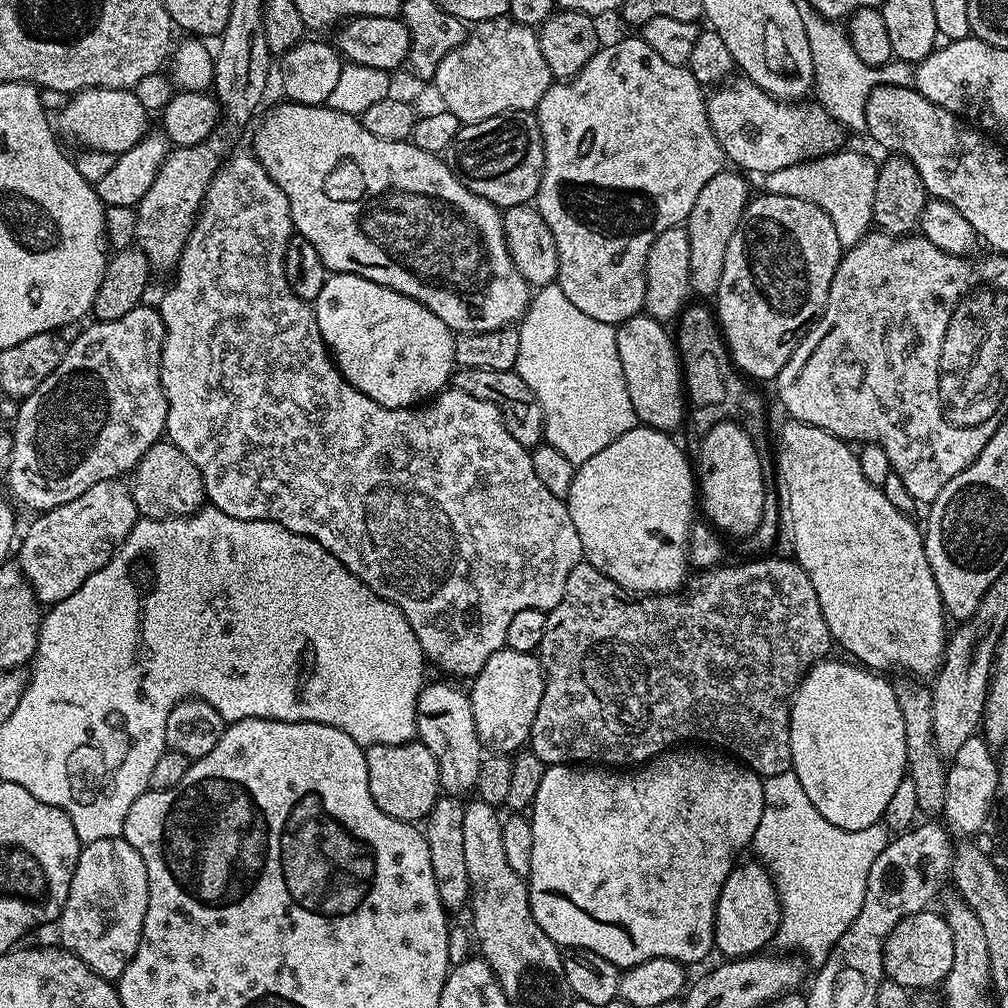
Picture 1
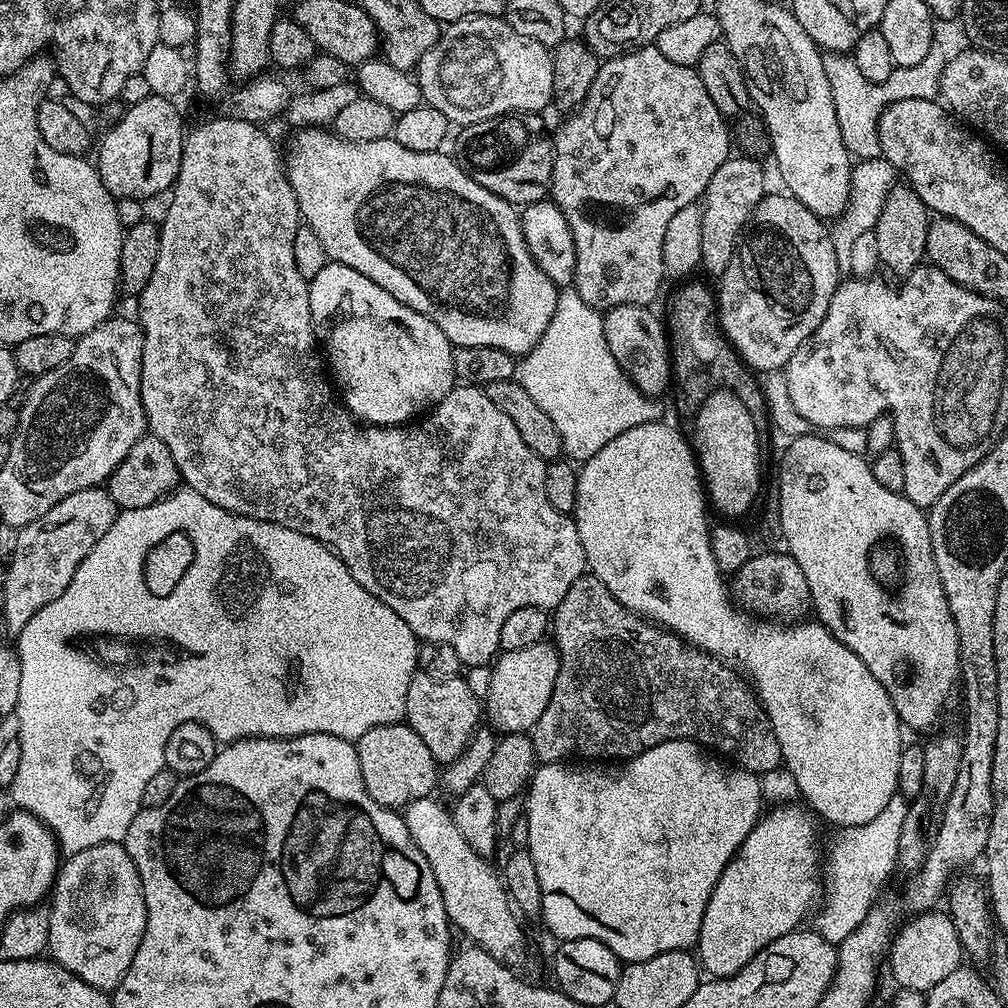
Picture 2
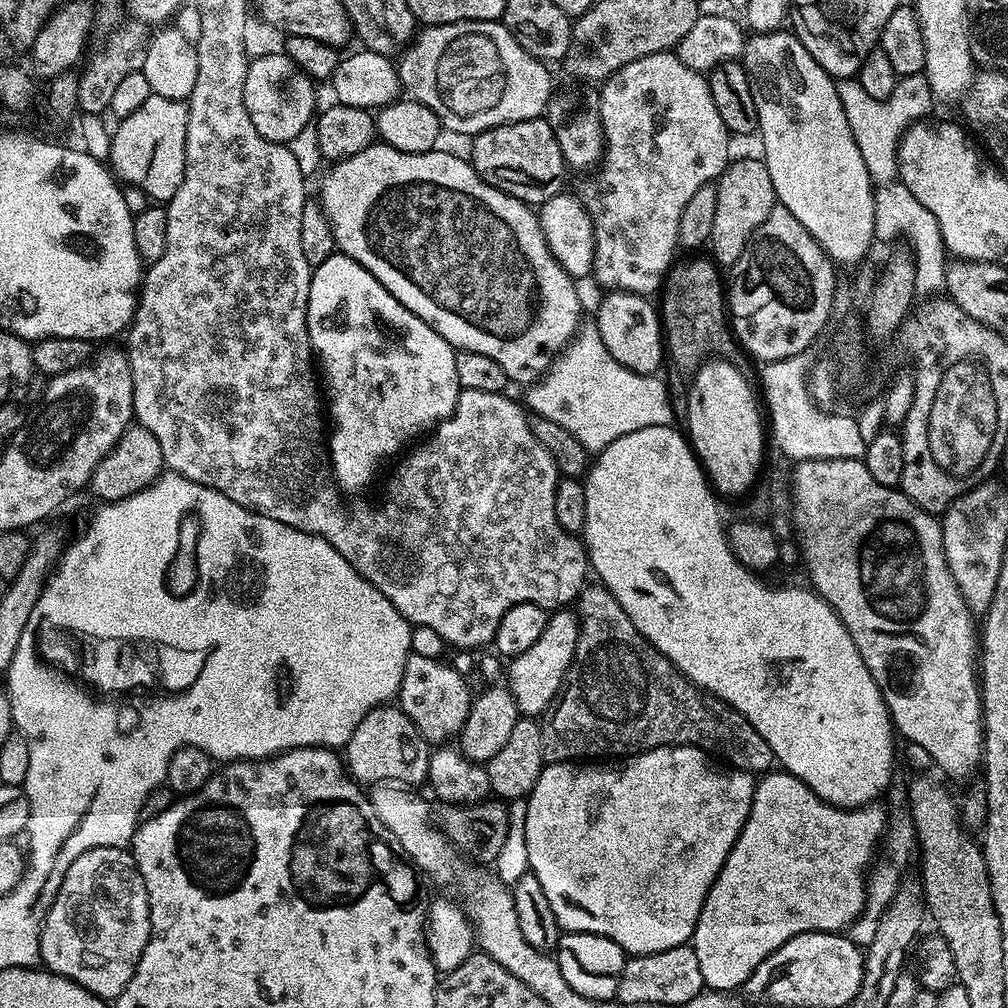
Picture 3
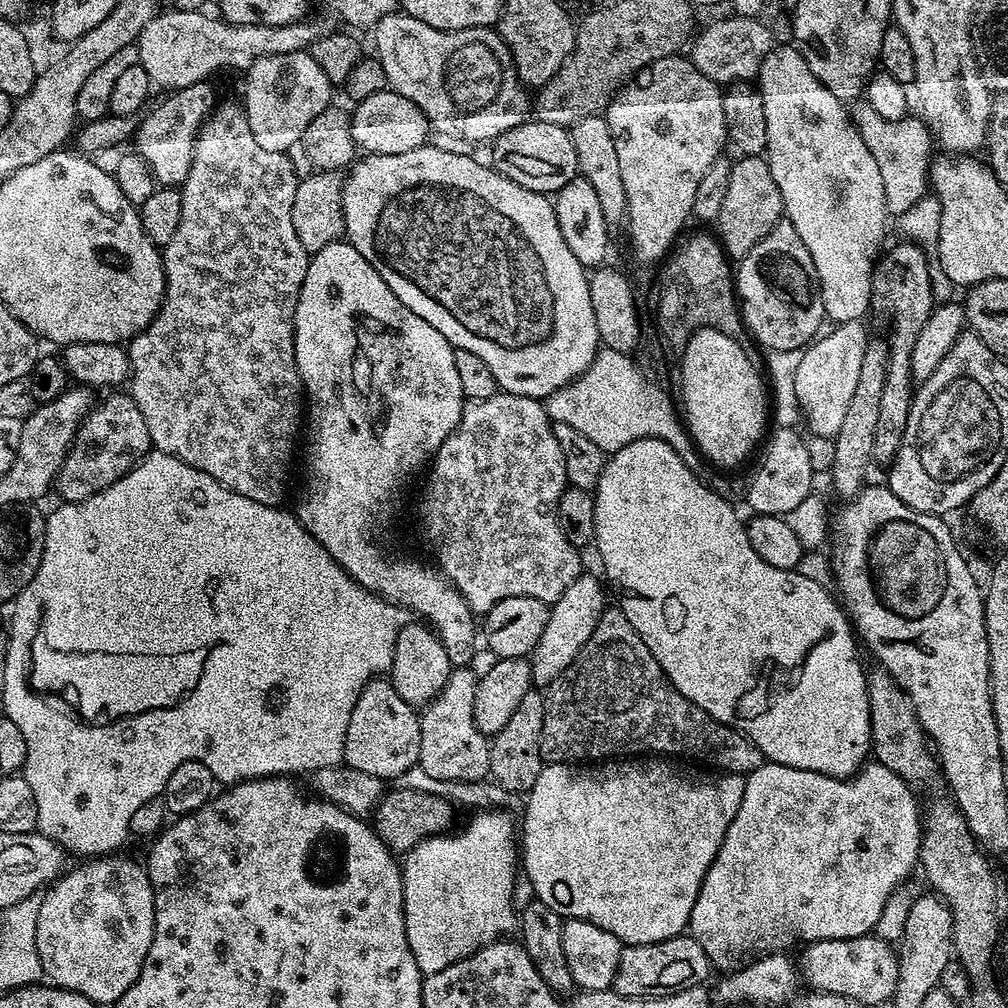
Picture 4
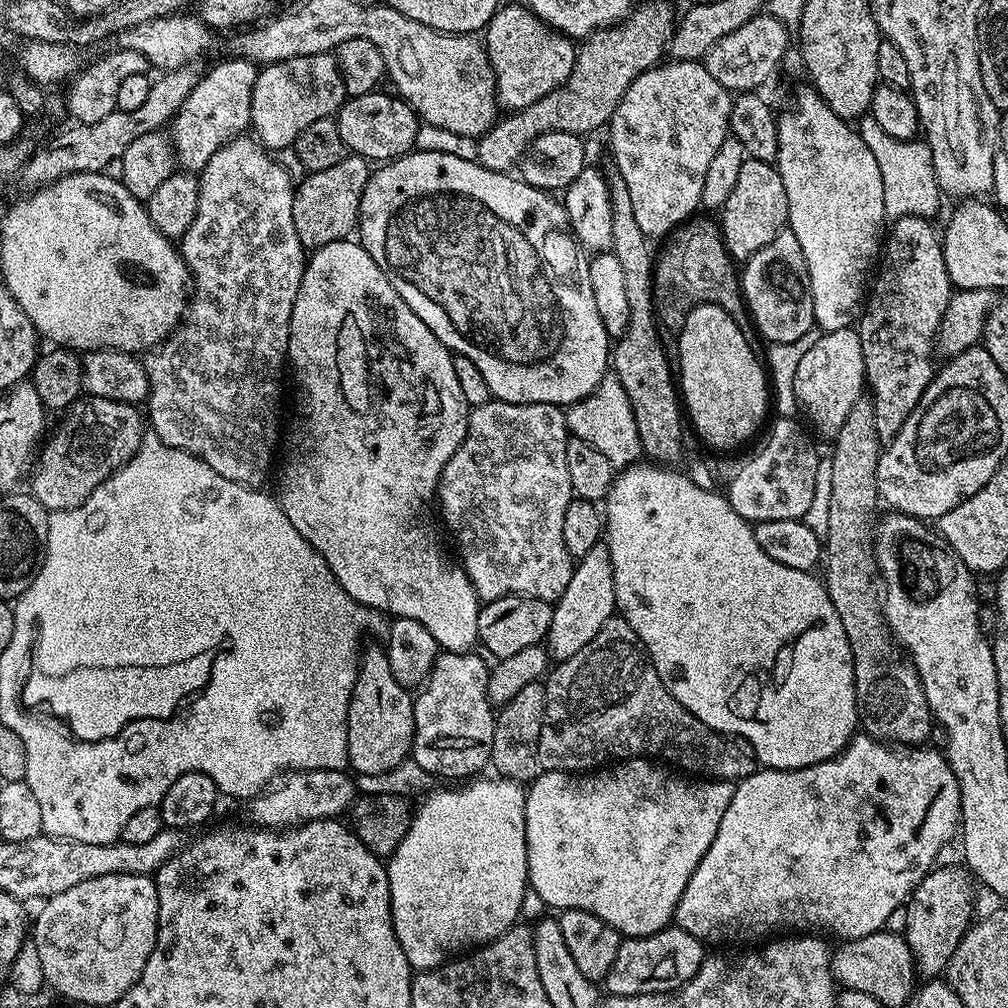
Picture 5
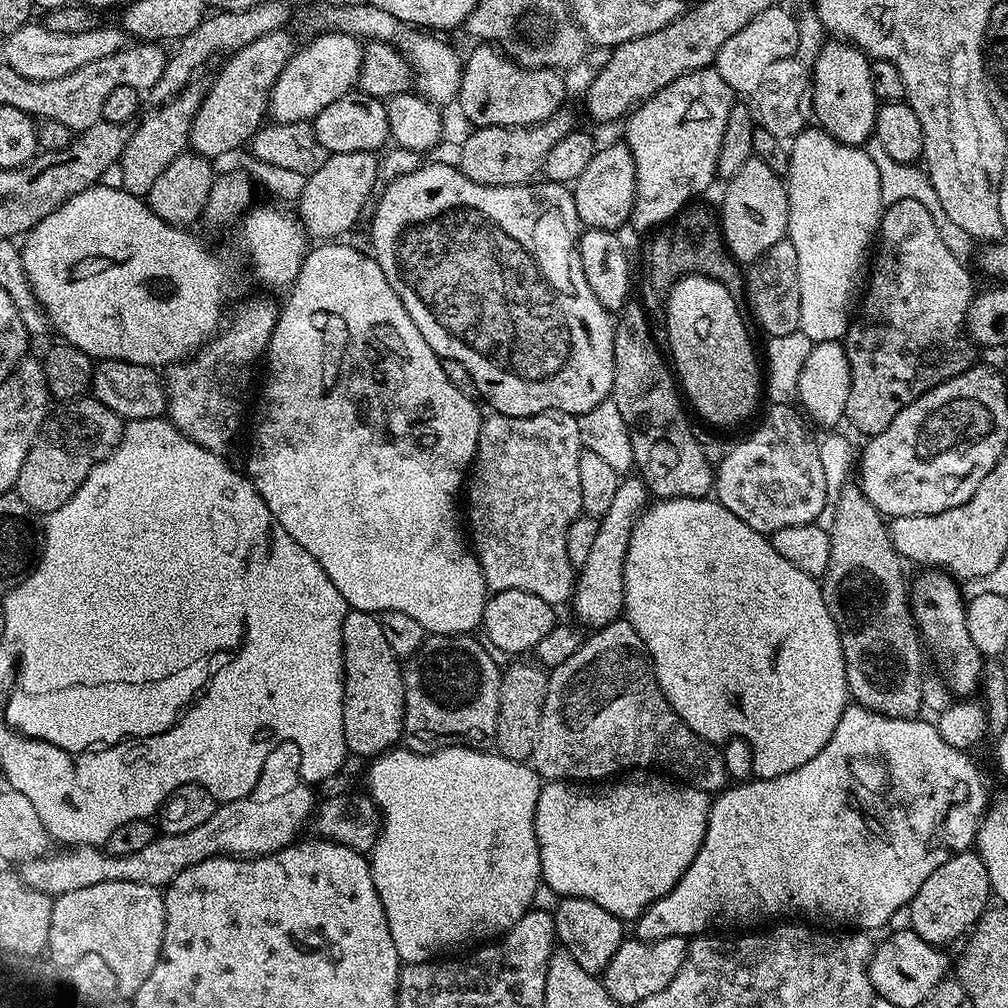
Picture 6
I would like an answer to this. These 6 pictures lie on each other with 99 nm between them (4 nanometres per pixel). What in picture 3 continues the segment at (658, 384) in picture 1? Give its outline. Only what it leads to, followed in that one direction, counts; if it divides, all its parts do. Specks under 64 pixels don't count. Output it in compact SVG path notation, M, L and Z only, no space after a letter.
M608 290L603 295L594 317L602 346L606 346L606 350L610 350L610 354L614 354L622 366L634 370L640 376L659 373L660 363L663 365L666 360L666 349L657 305L649 297L633 292Z

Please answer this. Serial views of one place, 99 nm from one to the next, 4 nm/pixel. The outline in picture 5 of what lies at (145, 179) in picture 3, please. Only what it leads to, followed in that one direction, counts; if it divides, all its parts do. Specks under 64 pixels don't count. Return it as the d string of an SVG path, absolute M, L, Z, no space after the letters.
M227 58L216 64L186 94L186 100L170 121L170 141L174 160L183 171L199 174L221 146L245 135L252 123L250 102L257 65L249 60Z

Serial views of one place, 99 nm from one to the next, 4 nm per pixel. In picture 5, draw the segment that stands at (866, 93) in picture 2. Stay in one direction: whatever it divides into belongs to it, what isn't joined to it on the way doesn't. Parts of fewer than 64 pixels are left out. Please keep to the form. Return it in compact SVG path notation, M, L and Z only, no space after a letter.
M870 114L860 118L856 129L869 147L870 154L877 159L882 173L885 215L892 220L904 216L923 216L925 219L936 217L944 198L934 174L933 154L928 144L922 140L891 138Z

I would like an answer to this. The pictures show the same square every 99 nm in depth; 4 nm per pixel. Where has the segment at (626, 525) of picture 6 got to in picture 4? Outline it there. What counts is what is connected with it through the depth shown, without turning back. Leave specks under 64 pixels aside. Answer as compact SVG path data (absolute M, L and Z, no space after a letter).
M581 574L577 580L570 582L570 586L566 586L566 594L562 594L562 598L558 598L556 603L549 607L546 630L542 630L542 638L538 638L538 646L534 646L530 657L533 685L553 684L571 666L574 658L578 658L582 646L590 642L590 634L594 634L594 626L598 626L602 614L606 611L605 585L601 584L594 577Z

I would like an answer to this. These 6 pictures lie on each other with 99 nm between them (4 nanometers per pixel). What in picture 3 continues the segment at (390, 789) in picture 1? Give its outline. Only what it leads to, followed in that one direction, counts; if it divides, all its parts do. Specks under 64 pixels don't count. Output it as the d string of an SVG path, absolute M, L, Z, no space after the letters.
M381 706L370 710L346 745L346 768L353 780L364 786L395 782L400 786L420 786L428 778L429 741L417 730L414 722L398 706Z

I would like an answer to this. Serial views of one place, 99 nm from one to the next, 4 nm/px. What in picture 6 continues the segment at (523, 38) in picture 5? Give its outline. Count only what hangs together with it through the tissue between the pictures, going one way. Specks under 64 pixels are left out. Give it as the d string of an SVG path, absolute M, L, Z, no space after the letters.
M488 42L475 46L477 48L463 61L458 97L460 112L472 128L531 128L565 107L564 80L559 71L524 68Z

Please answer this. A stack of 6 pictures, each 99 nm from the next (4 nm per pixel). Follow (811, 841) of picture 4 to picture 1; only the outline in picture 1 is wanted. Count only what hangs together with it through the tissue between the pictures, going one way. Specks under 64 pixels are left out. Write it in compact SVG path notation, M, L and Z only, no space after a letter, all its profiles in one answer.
M751 863L745 868L733 867L722 886L722 894L718 898L716 925L714 926L714 934L716 935L714 948L717 953L720 951L721 957L724 958L743 958L763 953L767 949L764 947L775 941L776 931L780 925L780 895L777 894L776 887L772 884L772 877L769 876L768 869L763 864Z

